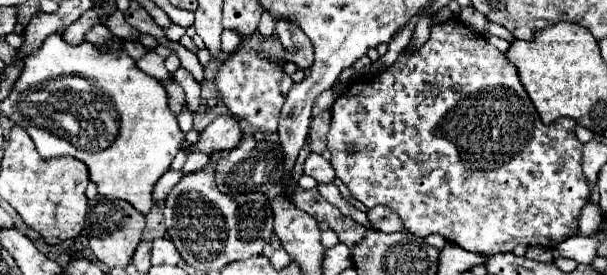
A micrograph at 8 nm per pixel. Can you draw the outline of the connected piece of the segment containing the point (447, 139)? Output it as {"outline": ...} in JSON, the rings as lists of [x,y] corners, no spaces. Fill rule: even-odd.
{"outline":[[[448,20],[442,24],[430,26],[430,38],[422,44],[422,48],[402,50],[398,60],[390,68],[384,68],[384,70],[372,74],[370,78],[356,80],[346,88],[346,92],[334,102],[334,108],[332,108],[328,150],[332,154],[330,162],[336,170],[336,176],[348,186],[350,194],[356,200],[360,200],[366,208],[384,204],[400,216],[400,220],[404,222],[404,230],[408,230],[420,238],[426,238],[428,234],[442,234],[446,240],[456,242],[458,246],[462,246],[468,252],[488,256],[488,254],[496,254],[496,252],[512,252],[514,246],[518,246],[518,244],[524,244],[524,246],[540,244],[546,248],[554,248],[562,240],[566,240],[578,232],[576,220],[580,216],[580,210],[588,202],[590,188],[588,188],[588,182],[582,172],[582,152],[580,152],[582,146],[574,134],[574,128],[576,128],[576,120],[572,120],[572,118],[560,118],[560,120],[552,122],[550,126],[546,126],[540,120],[528,92],[520,84],[516,66],[512,66],[500,50],[496,50],[492,44],[488,44],[484,36],[472,32],[458,20]]]}

